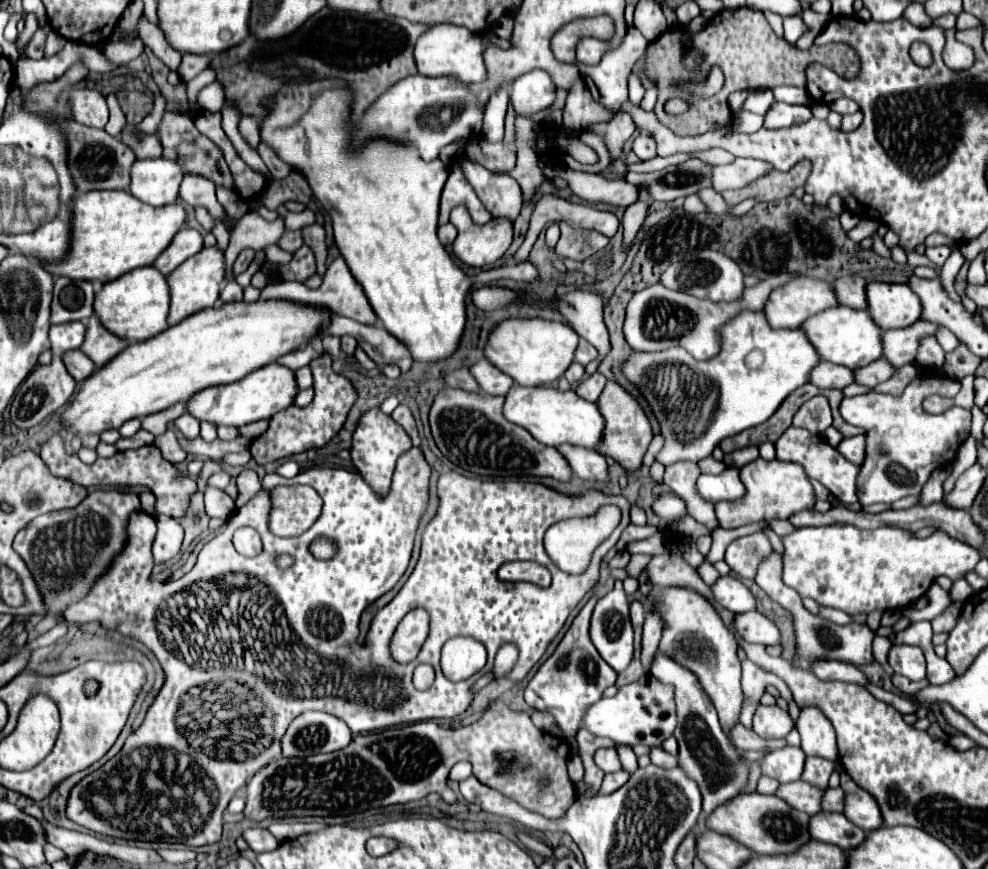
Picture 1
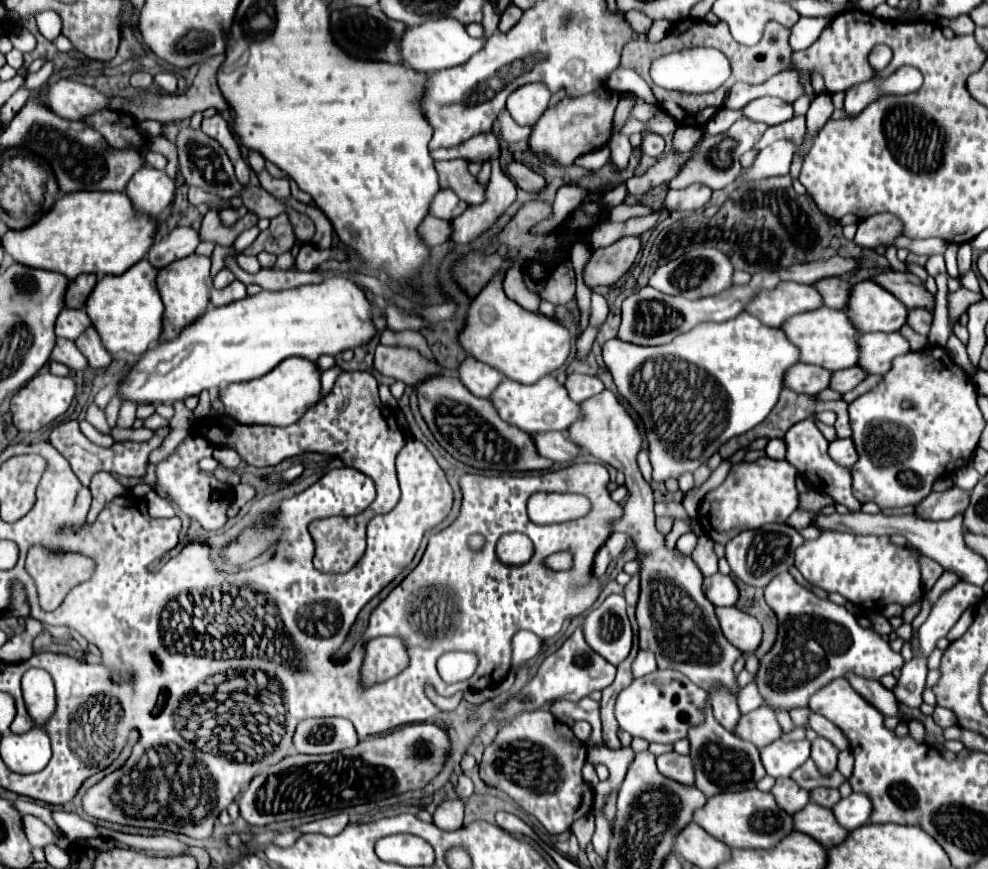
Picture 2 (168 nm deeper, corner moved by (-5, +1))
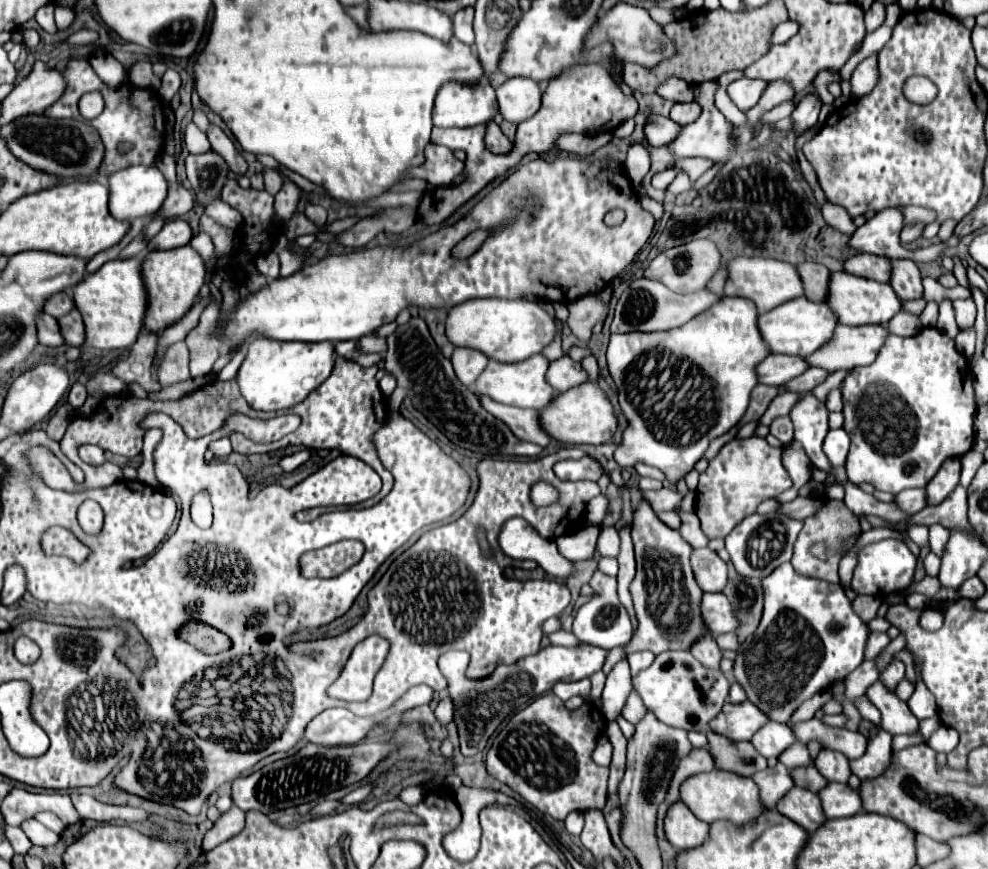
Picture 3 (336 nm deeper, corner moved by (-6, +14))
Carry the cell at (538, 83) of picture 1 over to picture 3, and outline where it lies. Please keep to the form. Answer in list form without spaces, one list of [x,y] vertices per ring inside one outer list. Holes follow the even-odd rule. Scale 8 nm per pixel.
[[[511,77],[495,89],[499,113],[505,121],[521,123],[533,117],[541,105],[541,91],[529,77]]]

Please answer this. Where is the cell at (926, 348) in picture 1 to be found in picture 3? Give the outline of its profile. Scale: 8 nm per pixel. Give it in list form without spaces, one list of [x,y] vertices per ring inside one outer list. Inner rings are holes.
[[[891,259],[889,285],[901,299],[921,299],[923,295],[921,273],[911,259]]]

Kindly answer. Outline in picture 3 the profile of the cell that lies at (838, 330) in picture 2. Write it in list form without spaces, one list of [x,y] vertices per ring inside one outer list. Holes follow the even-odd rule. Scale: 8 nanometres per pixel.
[[[807,297],[791,299],[771,309],[771,313],[763,313],[757,317],[759,333],[771,353],[787,353],[787,355],[801,355],[801,357],[813,353],[823,343],[827,343],[833,337],[835,325],[837,325],[837,319],[831,313],[831,309],[825,303],[807,301]]]

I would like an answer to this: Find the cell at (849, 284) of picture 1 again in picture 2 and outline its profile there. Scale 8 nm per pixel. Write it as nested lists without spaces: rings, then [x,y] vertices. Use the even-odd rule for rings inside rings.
[[[824,278],[822,282],[816,282],[814,286],[818,286],[818,292],[822,294],[826,306],[838,308],[838,310],[848,308],[850,290],[852,290],[850,282],[846,282],[842,278]]]

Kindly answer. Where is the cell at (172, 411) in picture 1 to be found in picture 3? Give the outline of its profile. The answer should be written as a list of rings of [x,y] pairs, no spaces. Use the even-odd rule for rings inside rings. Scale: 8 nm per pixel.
[[[217,303],[207,305],[205,311],[201,313],[197,327],[193,327],[185,337],[185,343],[191,353],[191,363],[189,363],[191,377],[207,375],[219,357],[219,349],[215,343],[217,317],[219,317],[219,305]]]

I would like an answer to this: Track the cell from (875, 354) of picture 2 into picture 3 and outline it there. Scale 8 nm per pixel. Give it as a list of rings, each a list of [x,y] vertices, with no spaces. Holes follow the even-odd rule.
[[[837,325],[831,341],[827,341],[815,353],[805,357],[805,361],[807,365],[821,367],[829,373],[871,365],[887,335],[889,333],[883,325]]]

